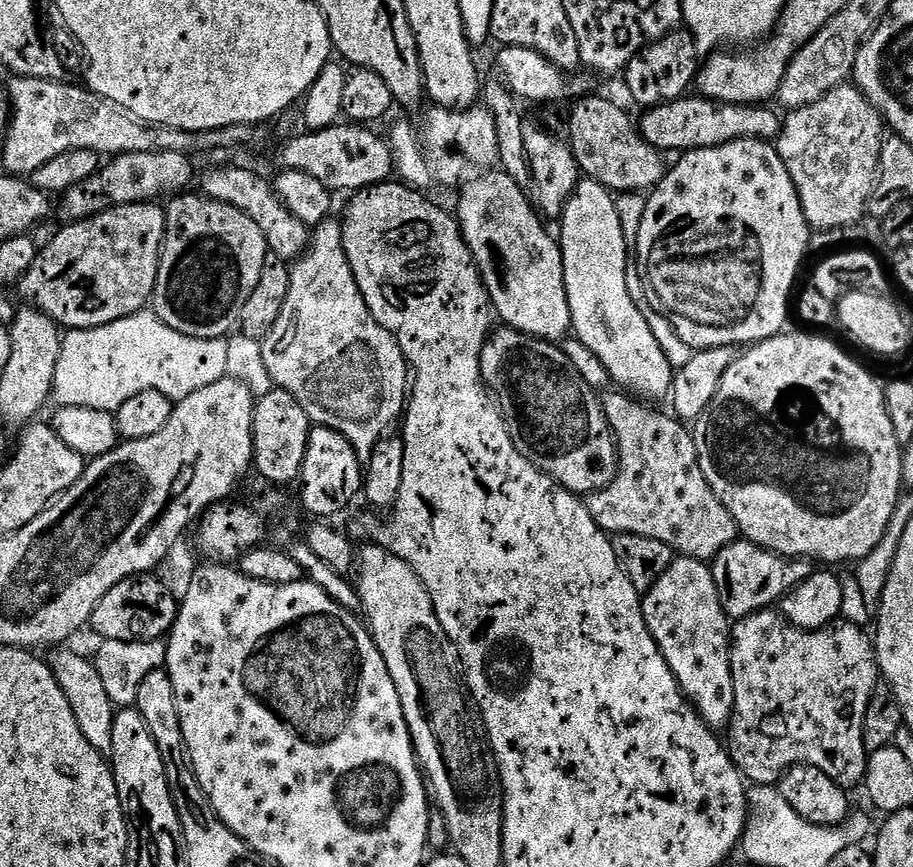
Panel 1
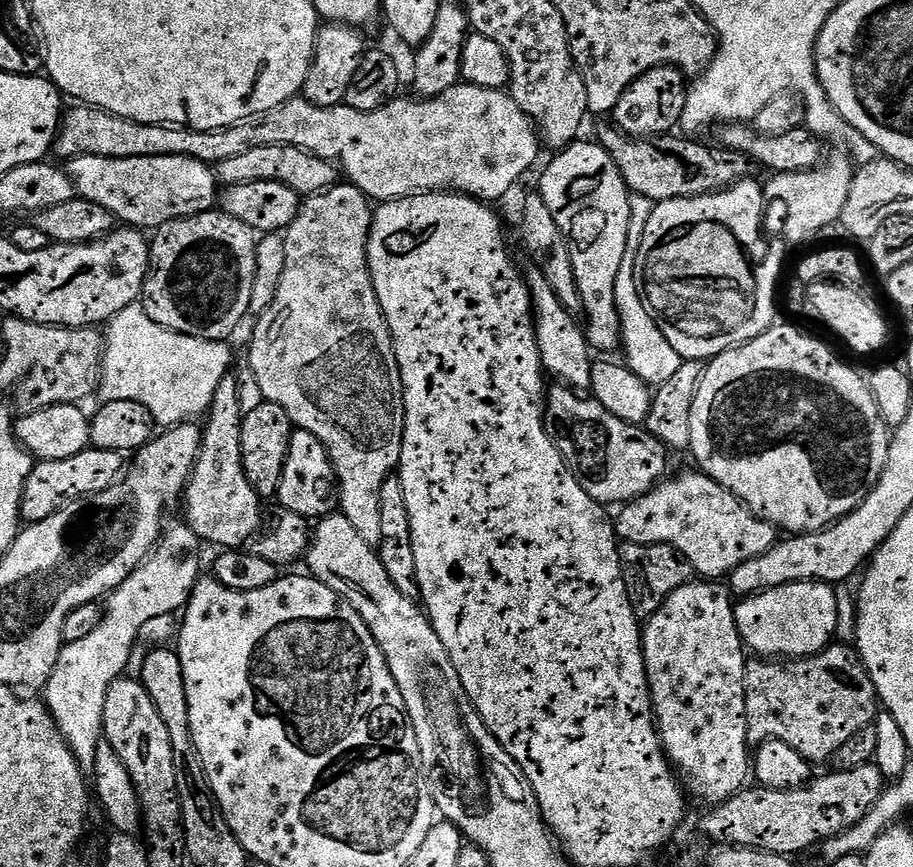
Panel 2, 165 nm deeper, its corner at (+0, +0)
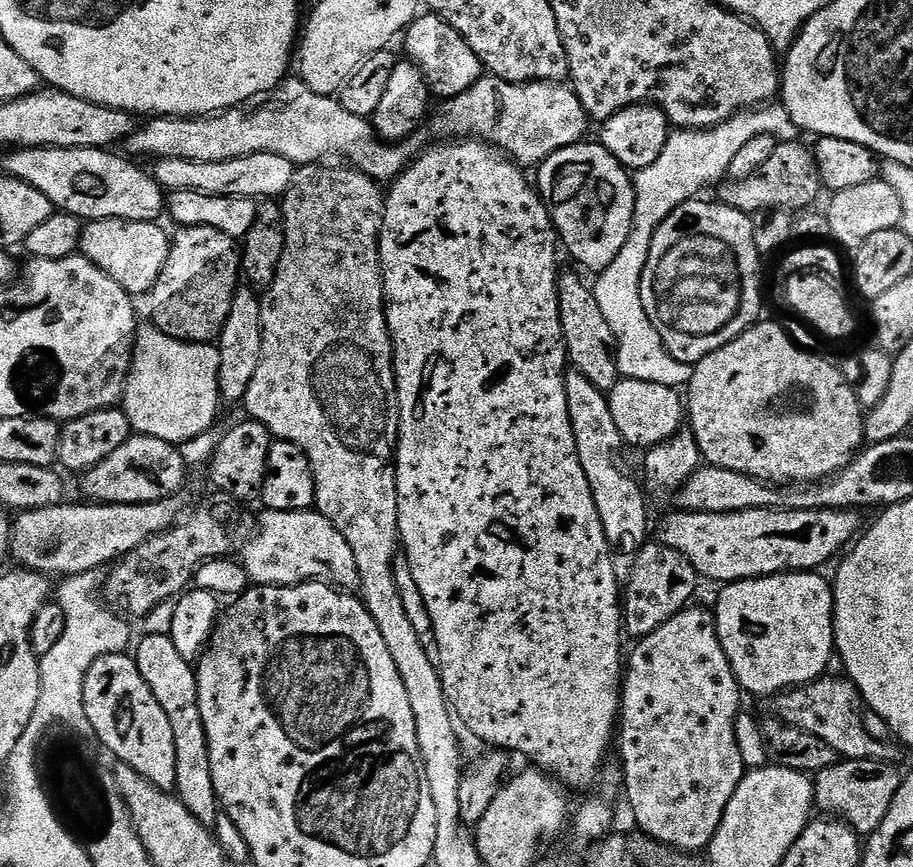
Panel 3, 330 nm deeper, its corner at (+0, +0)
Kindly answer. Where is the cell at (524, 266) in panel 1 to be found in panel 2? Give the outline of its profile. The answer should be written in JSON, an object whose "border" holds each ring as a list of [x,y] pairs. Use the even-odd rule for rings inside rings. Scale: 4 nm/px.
{"border":[[[529,271],[526,276],[526,284],[530,289],[531,311],[536,327],[536,342],[540,351],[540,361],[544,364],[544,371],[553,381],[567,384],[569,388],[577,390],[591,389],[590,374],[594,363],[593,357],[588,357],[590,345],[585,329],[575,324],[573,313],[558,302],[558,296],[554,290],[550,290],[550,284],[546,282],[544,275],[538,271]]]}

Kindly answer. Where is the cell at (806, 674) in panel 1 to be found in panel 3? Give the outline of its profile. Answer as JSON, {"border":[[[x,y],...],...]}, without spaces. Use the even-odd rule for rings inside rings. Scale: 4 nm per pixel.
{"border":[[[825,674],[800,688],[779,693],[774,703],[775,715],[779,719],[822,738],[822,742],[827,742],[836,751],[837,757],[846,760],[882,760],[889,755],[887,743],[870,738],[869,731],[863,725],[866,705],[860,699],[856,685],[844,676]]]}

